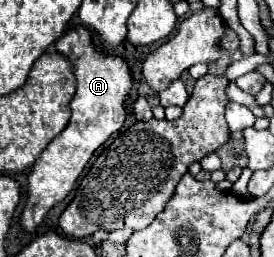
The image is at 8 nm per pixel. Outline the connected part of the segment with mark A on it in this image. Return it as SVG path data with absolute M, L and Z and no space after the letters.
M76 25L66 31L56 41L56 49L74 65L78 85L76 95L70 101L72 117L68 127L42 151L28 177L28 201L20 215L20 225L26 231L34 231L44 215L70 193L92 153L124 125L124 95L132 89L132 75L126 59L98 51L92 43L92 33L86 27Z

